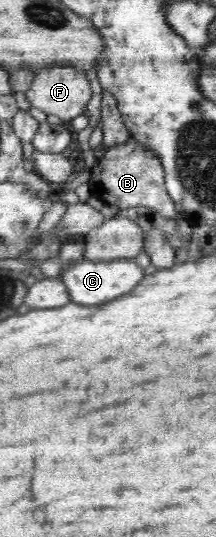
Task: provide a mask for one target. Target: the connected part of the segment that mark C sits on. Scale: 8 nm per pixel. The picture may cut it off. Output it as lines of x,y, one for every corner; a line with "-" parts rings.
135,258
110,261
84,259
73,267
67,268
67,271
61,275
61,279
68,289
68,295
72,302
80,303
80,305
100,305
100,303
106,303
120,295
130,293
134,287
139,285
144,276
144,268
138,265

